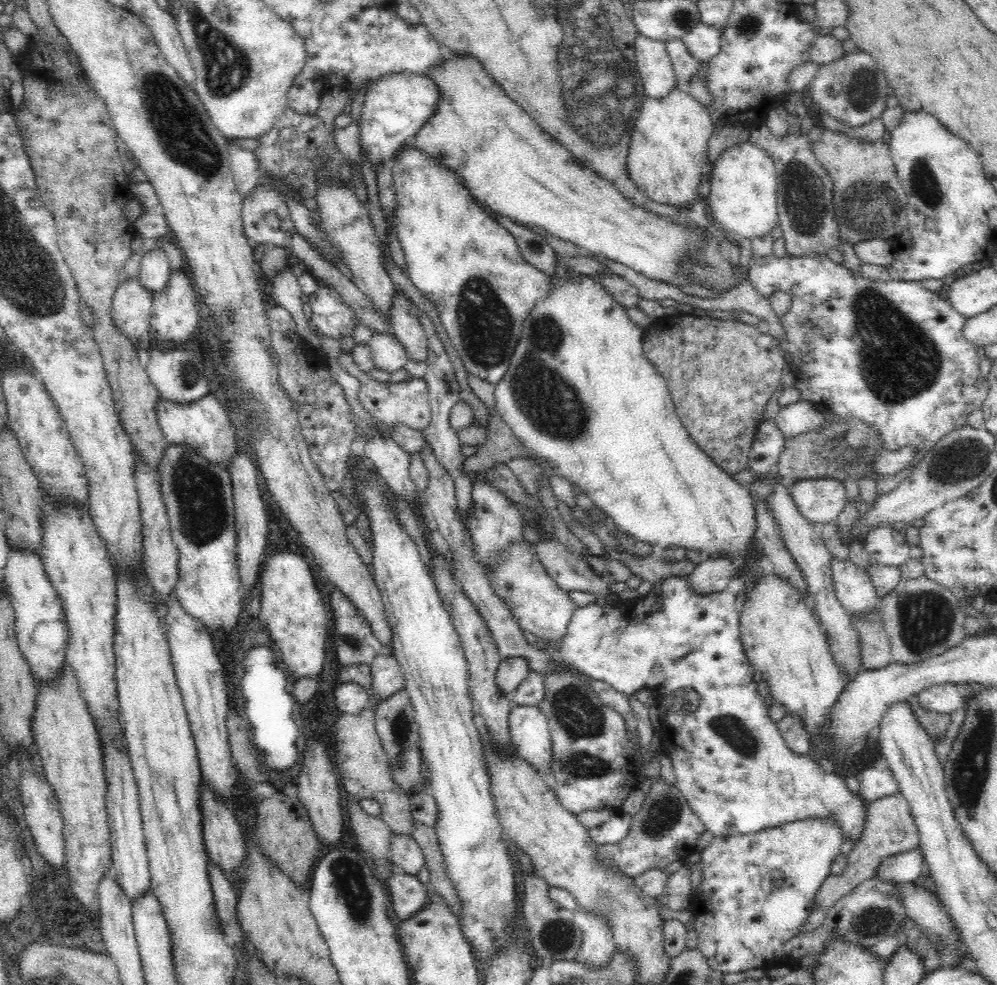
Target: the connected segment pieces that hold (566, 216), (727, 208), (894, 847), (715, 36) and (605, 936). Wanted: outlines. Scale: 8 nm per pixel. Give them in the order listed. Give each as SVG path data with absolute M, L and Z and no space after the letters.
M445 52L444 60L430 67L427 77L438 87L439 99L432 116L414 134L412 144L424 153L440 157L440 163L456 171L456 175L468 184L470 193L491 212L507 216L518 224L543 228L556 240L586 248L591 255L601 255L626 265L649 279L678 286L691 284L688 275L680 271L680 262L692 251L704 248L702 231L690 231L634 204L608 180L580 164L571 152L546 134L516 101L506 95L478 57Z
M750 141L737 143L726 148L710 166L707 202L719 224L728 228L740 226L743 239L764 237L772 232L779 222L777 214L777 172L775 162L768 153Z
M900 791L874 800L867 806L867 809L864 832L860 836L861 840L854 845L853 850L848 854L844 872L837 875L828 875L826 880L822 882L822 886L816 892L812 911L816 907L820 907L827 912L842 895L851 891L863 880L874 877L874 870L878 868L883 858L919 847L919 830L911 806Z
M702 21L681 37L688 51L698 61L709 61L720 52L722 30Z
M579 907L573 911L573 919L583 932L583 941L575 960L594 967L605 965L616 950L611 926L599 914Z

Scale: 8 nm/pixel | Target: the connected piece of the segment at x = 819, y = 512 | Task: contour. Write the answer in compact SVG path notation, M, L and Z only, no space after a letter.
M836 478L795 481L790 489L797 510L814 525L836 522L848 502L844 485Z

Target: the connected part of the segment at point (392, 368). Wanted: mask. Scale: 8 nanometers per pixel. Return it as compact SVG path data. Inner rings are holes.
M374 332L369 345L374 365L381 371L393 373L404 369L410 360L404 345L393 334Z

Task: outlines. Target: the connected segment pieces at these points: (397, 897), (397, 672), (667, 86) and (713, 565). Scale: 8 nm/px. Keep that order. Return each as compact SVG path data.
M392 864L392 868L394 869L387 874L385 880L390 890L394 912L396 912L400 920L404 920L412 916L416 911L421 911L427 901L427 887L426 884L420 882L416 875L400 871L395 868L394 864Z
M379 654L371 666L372 688L379 700L386 700L395 692L404 689L403 670L394 655Z
M638 32L634 50L635 65L645 94L654 99L663 99L670 89L678 86L665 40L652 40Z
M704 558L687 575L687 583L696 594L724 591L726 585L739 576L739 562L729 558Z

